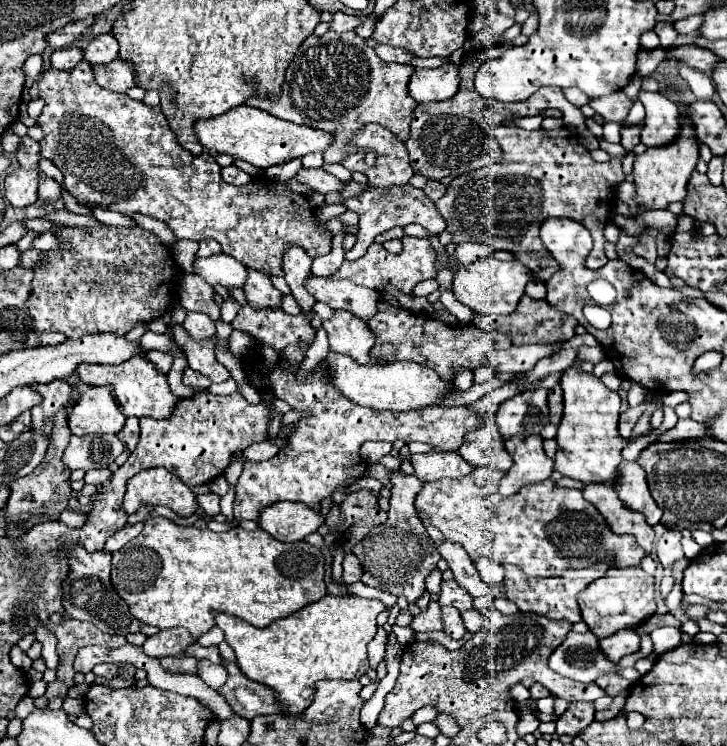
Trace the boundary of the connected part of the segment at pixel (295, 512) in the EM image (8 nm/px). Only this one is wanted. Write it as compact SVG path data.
M279 502L279 504L271 504L259 516L259 526L265 532L269 532L275 540L281 540L281 542L299 542L307 534L317 532L319 526L323 526L323 522L325 522L325 518L323 518L323 514L319 510L309 508L307 504L301 504L301 502Z

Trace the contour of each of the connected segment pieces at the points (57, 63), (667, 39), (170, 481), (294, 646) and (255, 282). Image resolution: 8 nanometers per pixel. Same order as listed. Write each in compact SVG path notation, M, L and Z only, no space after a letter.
M65 48L65 50L55 50L51 54L51 66L57 70L71 70L83 60L83 50L79 48Z
M657 22L655 24L655 32L657 36L661 38L661 46L663 48L671 48L675 44L675 38L677 38L677 32L673 28L671 22Z
M147 468L129 478L123 498L125 512L133 514L145 504L163 504L181 516L191 516L199 506L193 490L165 468Z
M325 594L319 602L313 602L305 608L301 608L299 612L281 618L273 624L269 624L267 628L255 628L231 614L223 614L223 612L215 612L215 624L225 632L225 640L227 644L233 648L237 664L241 668L241 672L255 680L261 682L265 686L271 686L277 692L277 700L285 708L285 714L294 716L303 712L315 694L315 684L319 680L359 680L367 666L367 644L373 640L375 632L377 632L377 614L383 610L385 606L379 600L369 600L369 598L359 598L355 594L347 594L347 596L335 596L335 594Z
M247 268L247 282L243 284L245 298L253 308L277 308L281 304L281 292L271 284L269 276Z

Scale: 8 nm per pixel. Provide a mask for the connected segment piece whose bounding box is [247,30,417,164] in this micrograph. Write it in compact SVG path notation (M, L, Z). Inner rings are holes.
M329 30L323 36L311 34L297 50L293 62L285 72L285 82L279 96L261 98L259 94L247 98L247 106L267 110L277 118L305 124L311 128L325 130L333 134L331 146L325 150L325 162L341 162L349 152L349 138L359 126L369 122L379 122L401 140L409 136L411 114L417 102L411 100L407 92L409 78L413 74L411 64L391 64L383 62L367 42L355 32L337 34Z

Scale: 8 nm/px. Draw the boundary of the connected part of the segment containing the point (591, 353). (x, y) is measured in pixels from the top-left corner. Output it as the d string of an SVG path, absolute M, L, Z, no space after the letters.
M579 346L577 358L573 366L563 372L559 384L563 388L563 420L557 432L557 456L555 456L555 470L563 476L581 482L611 482L615 478L617 466L621 464L621 450L625 448L625 440L617 432L619 412L621 412L621 398L617 392L603 386L593 374L577 370L583 362L601 362L605 352L601 346Z

